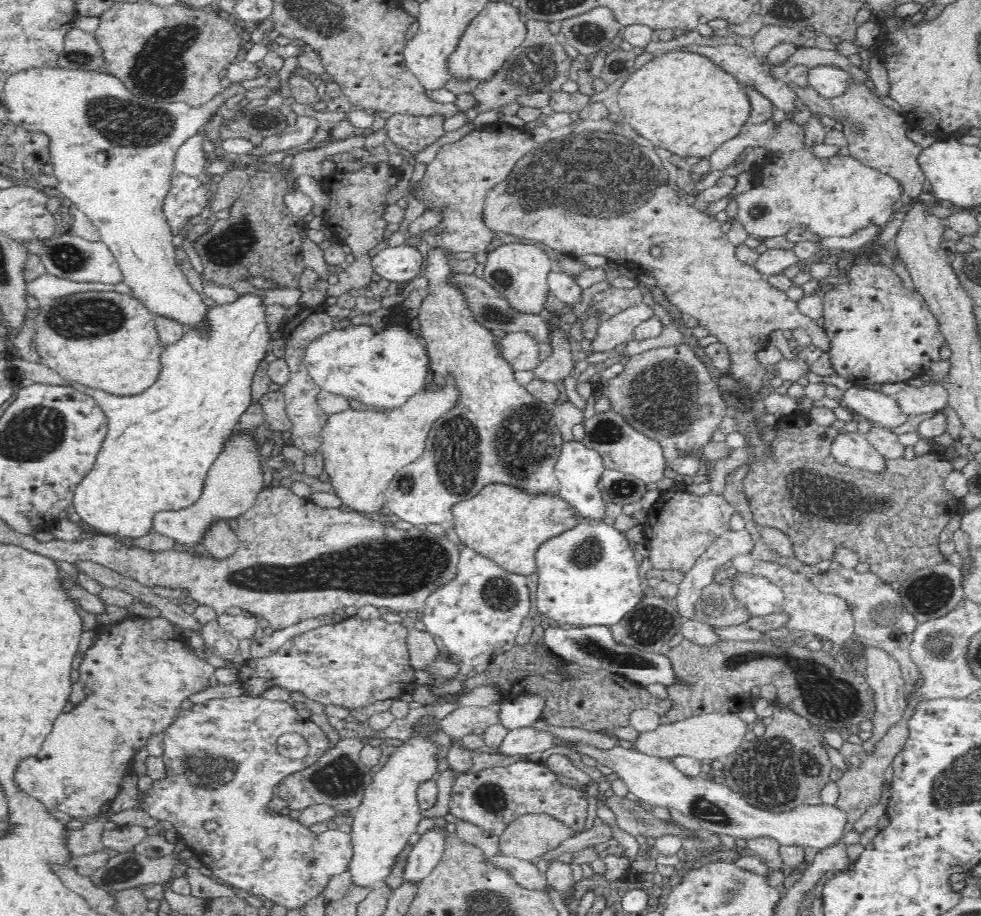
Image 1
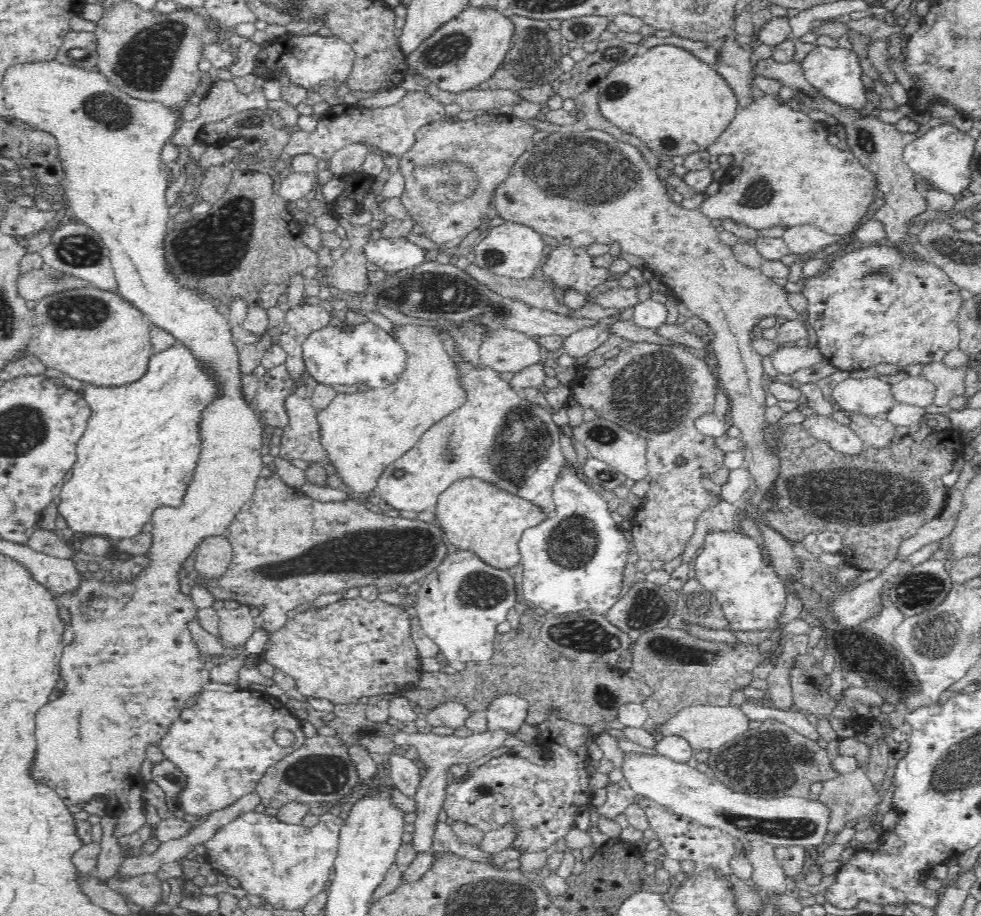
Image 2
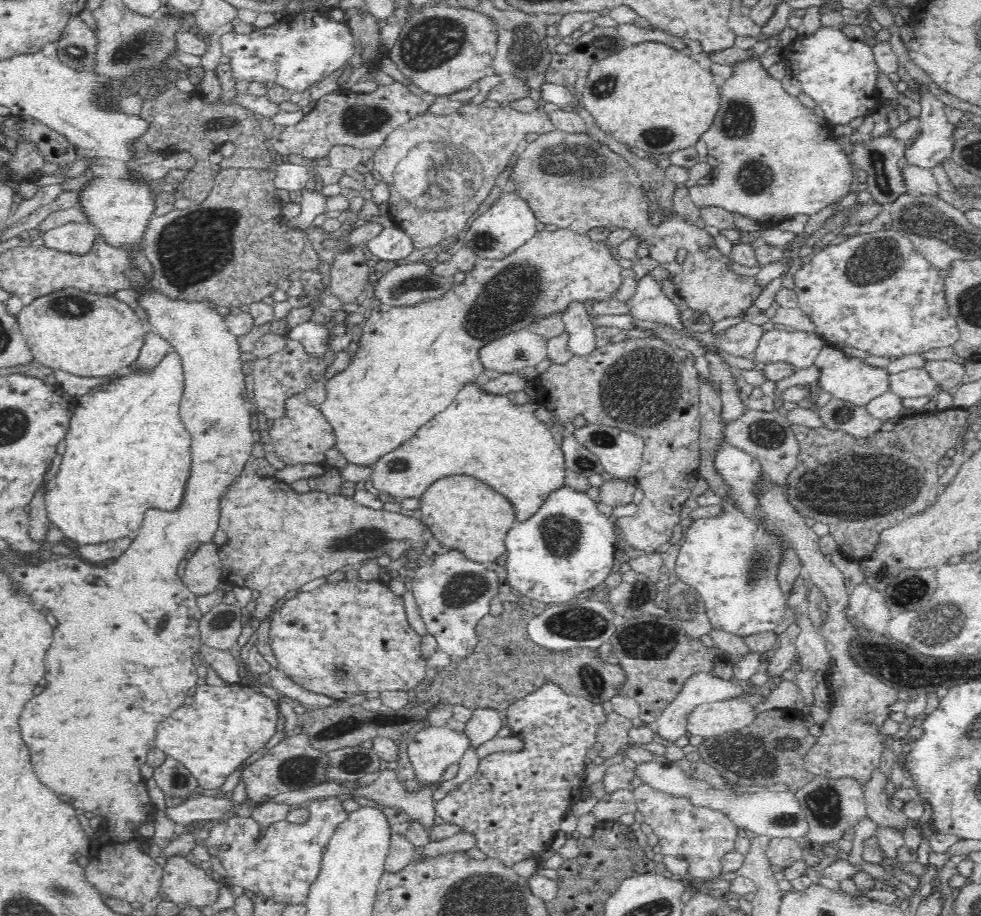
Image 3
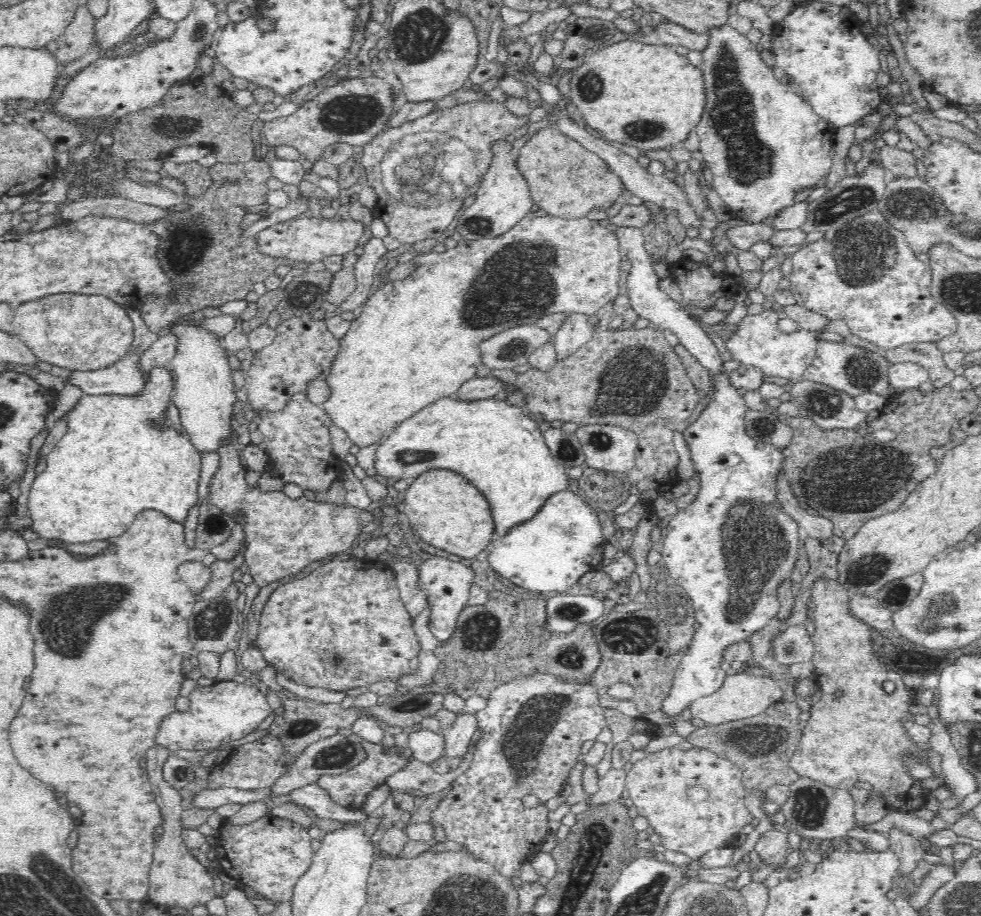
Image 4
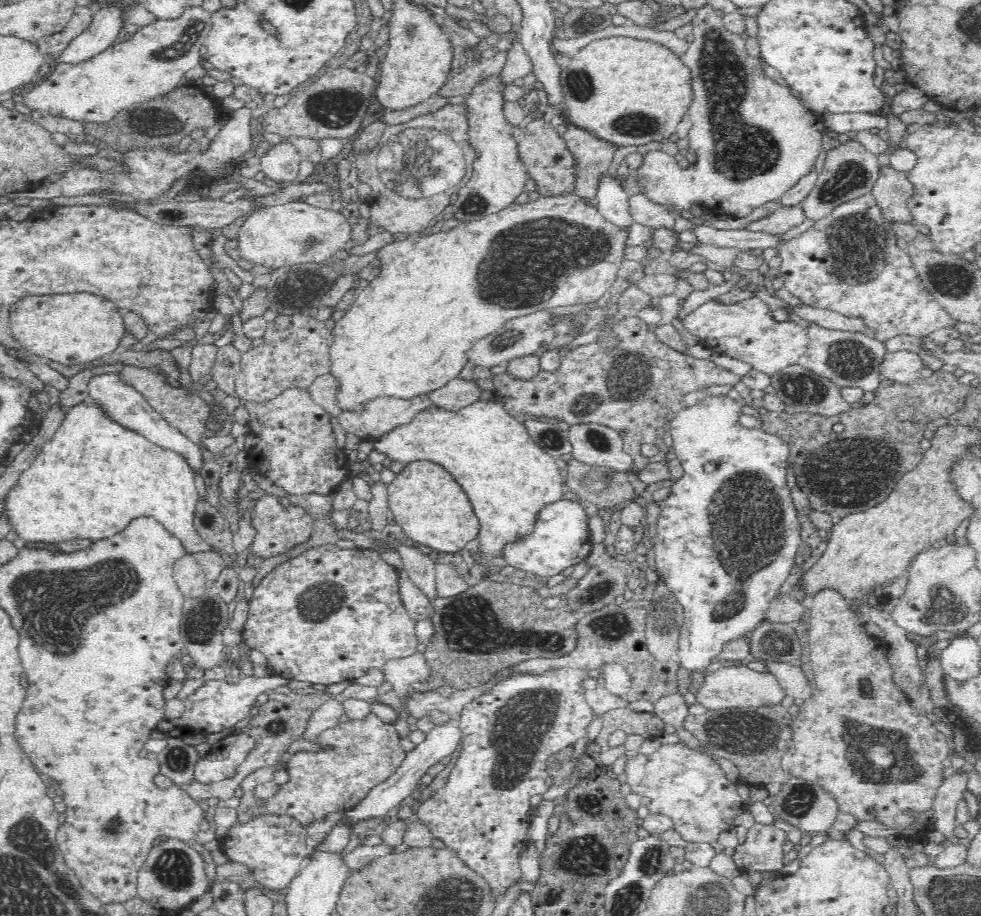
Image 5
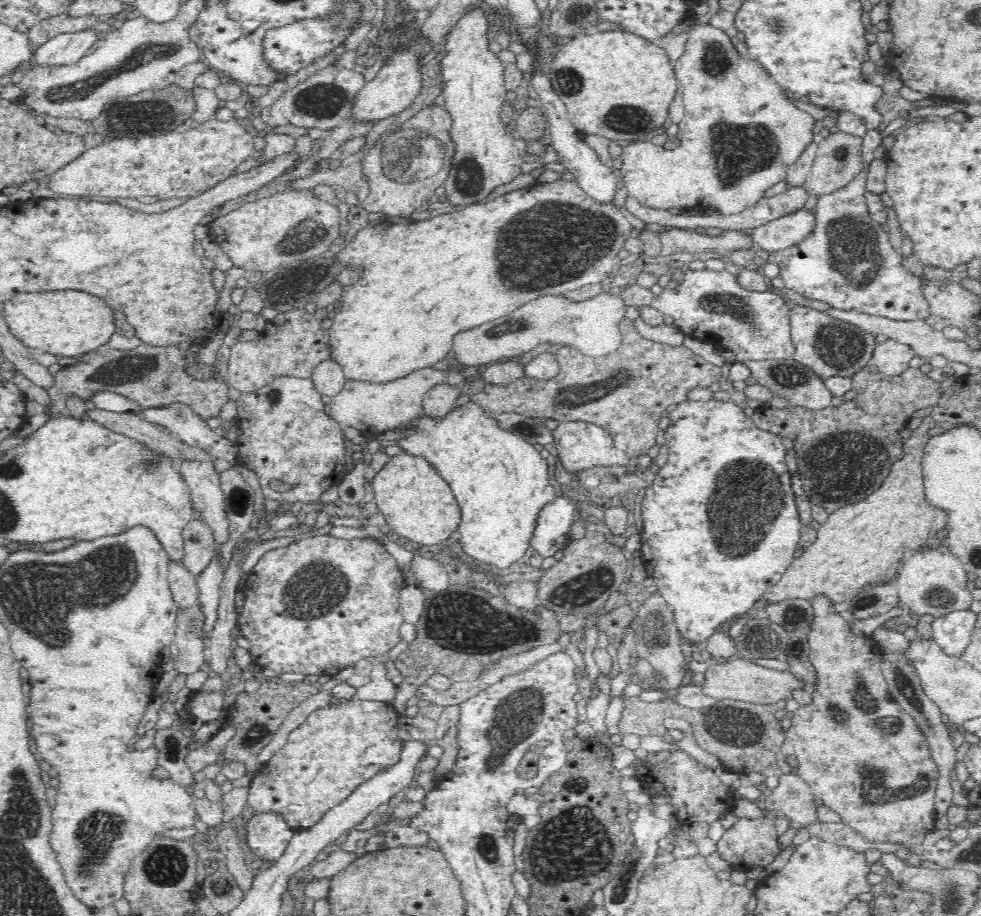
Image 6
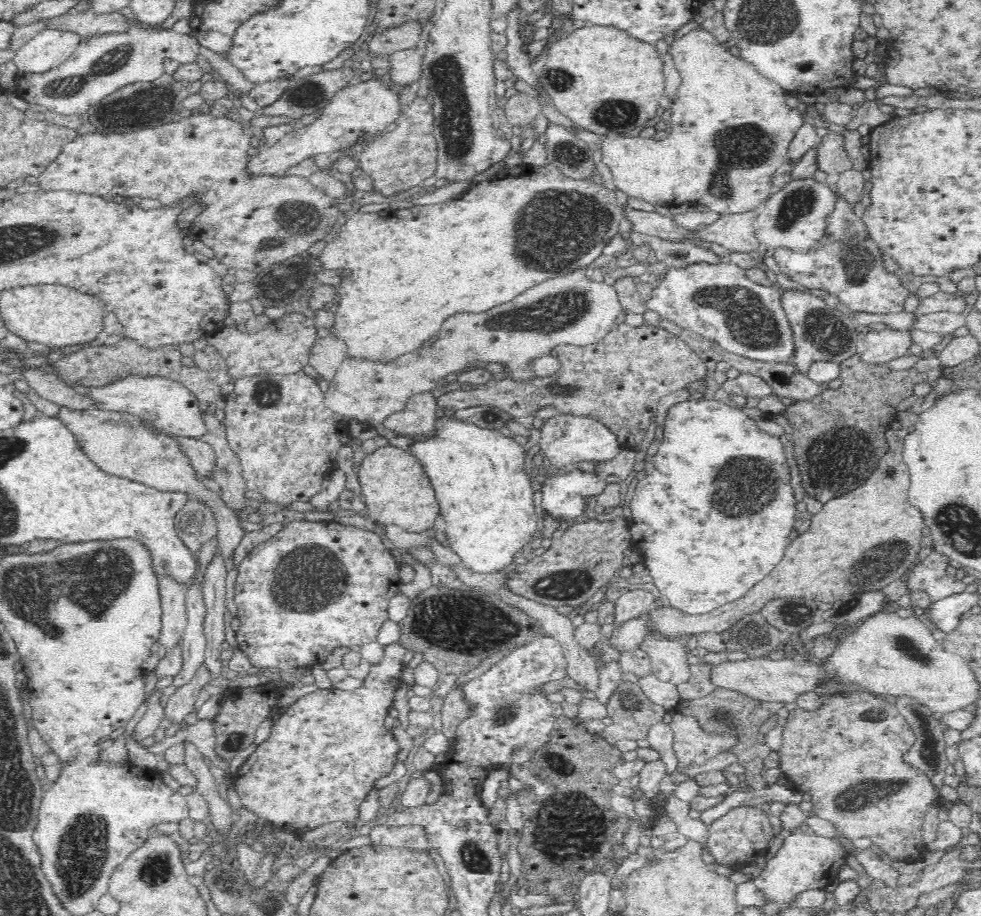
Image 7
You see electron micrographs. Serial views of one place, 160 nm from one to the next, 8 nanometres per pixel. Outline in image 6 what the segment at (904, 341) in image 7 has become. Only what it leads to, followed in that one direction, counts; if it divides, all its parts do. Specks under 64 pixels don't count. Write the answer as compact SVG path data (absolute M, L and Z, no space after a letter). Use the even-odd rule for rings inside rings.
M896 340L876 343L869 363L885 375L898 375L906 371L915 352L910 346Z

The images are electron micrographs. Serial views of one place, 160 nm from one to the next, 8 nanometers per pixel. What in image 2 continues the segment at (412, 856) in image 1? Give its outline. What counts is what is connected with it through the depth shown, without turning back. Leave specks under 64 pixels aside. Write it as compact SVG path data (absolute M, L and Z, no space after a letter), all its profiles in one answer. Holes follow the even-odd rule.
M430 728L420 729L416 734L406 734L402 731L397 731L390 736L390 740L396 747L404 750L410 746L416 748L416 754L418 754L418 760L422 762L424 770L421 773L421 779L416 787L415 801L417 802L418 811L416 812L415 827L416 830L413 833L413 844L416 852L432 851L431 850L431 838L432 826L434 826L435 820L438 819L440 810L442 810L443 800L445 797L446 782L448 782L448 768L452 764L469 764L474 762L494 750L506 746L506 741L511 737L516 738L516 731L511 734L507 732L492 732L488 730L474 733L468 738L458 737L455 731L448 730L436 730Z

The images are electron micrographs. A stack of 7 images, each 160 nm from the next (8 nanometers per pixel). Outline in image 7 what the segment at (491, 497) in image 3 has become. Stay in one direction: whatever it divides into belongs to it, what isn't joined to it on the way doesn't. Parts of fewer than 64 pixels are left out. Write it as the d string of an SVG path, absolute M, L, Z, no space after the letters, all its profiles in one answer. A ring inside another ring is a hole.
M381 446L366 454L358 466L361 491L360 507L382 524L394 524L410 533L420 533L440 525L440 512L429 477L419 460L410 452L396 446Z

